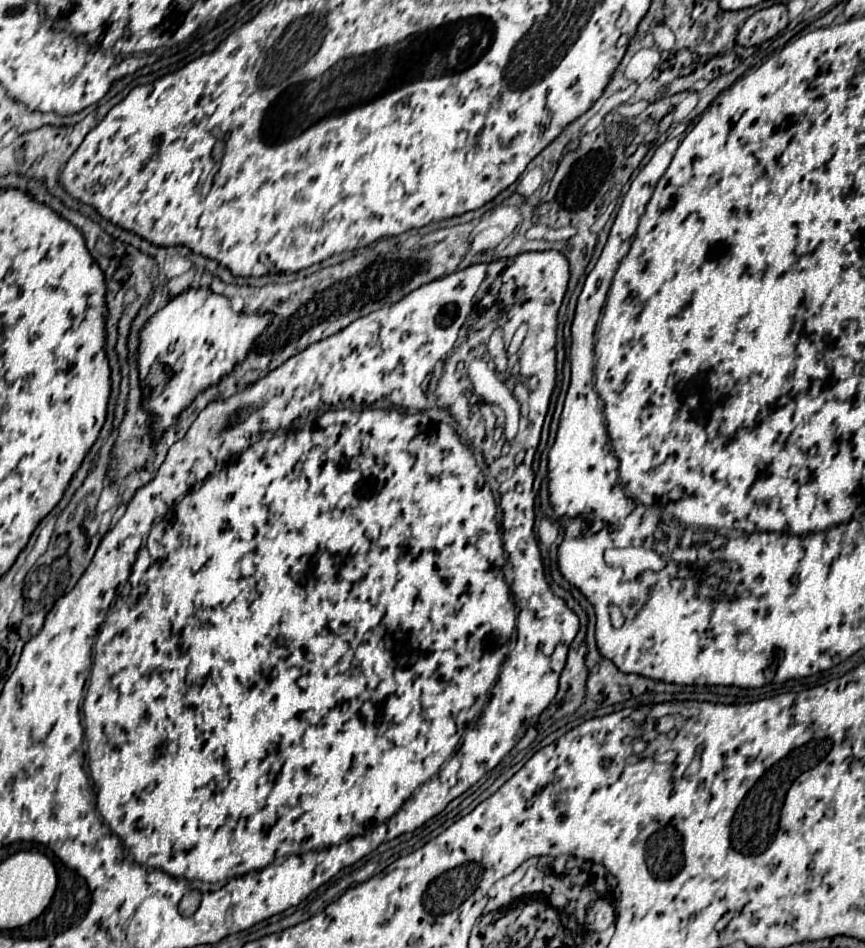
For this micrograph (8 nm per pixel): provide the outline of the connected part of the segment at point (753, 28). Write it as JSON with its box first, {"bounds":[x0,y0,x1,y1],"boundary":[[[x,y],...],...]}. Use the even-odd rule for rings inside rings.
{"bounds":[737,4,789,46],"boundary":[[[773,4],[769,8],[757,10],[741,26],[741,30],[737,34],[737,44],[741,44],[741,46],[761,44],[761,42],[773,38],[775,34],[779,34],[787,24],[789,24],[789,16],[787,16],[785,4]]]}

